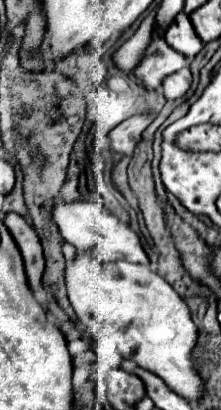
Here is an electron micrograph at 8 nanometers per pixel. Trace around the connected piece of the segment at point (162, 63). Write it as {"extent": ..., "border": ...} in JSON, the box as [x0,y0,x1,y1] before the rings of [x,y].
{"extent":[130,36,190,90],"border":[[[150,36],[150,44],[144,48],[138,66],[130,72],[140,86],[156,90],[162,84],[162,78],[188,66],[190,60],[172,50],[164,36]]]}

